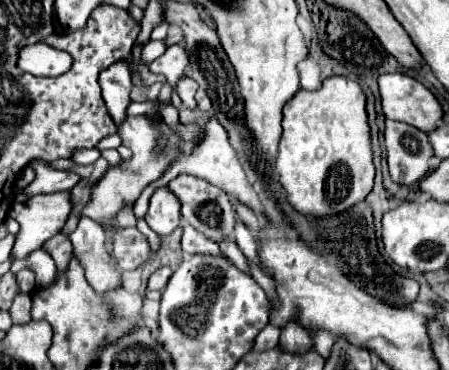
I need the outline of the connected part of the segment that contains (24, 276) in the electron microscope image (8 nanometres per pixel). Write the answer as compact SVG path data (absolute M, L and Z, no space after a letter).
M28 268L16 274L16 280L18 280L18 286L20 286L22 294L28 294L28 292L32 292L32 290L36 288L34 278L36 278L36 276L34 276L34 272L32 272L32 270L28 270Z

